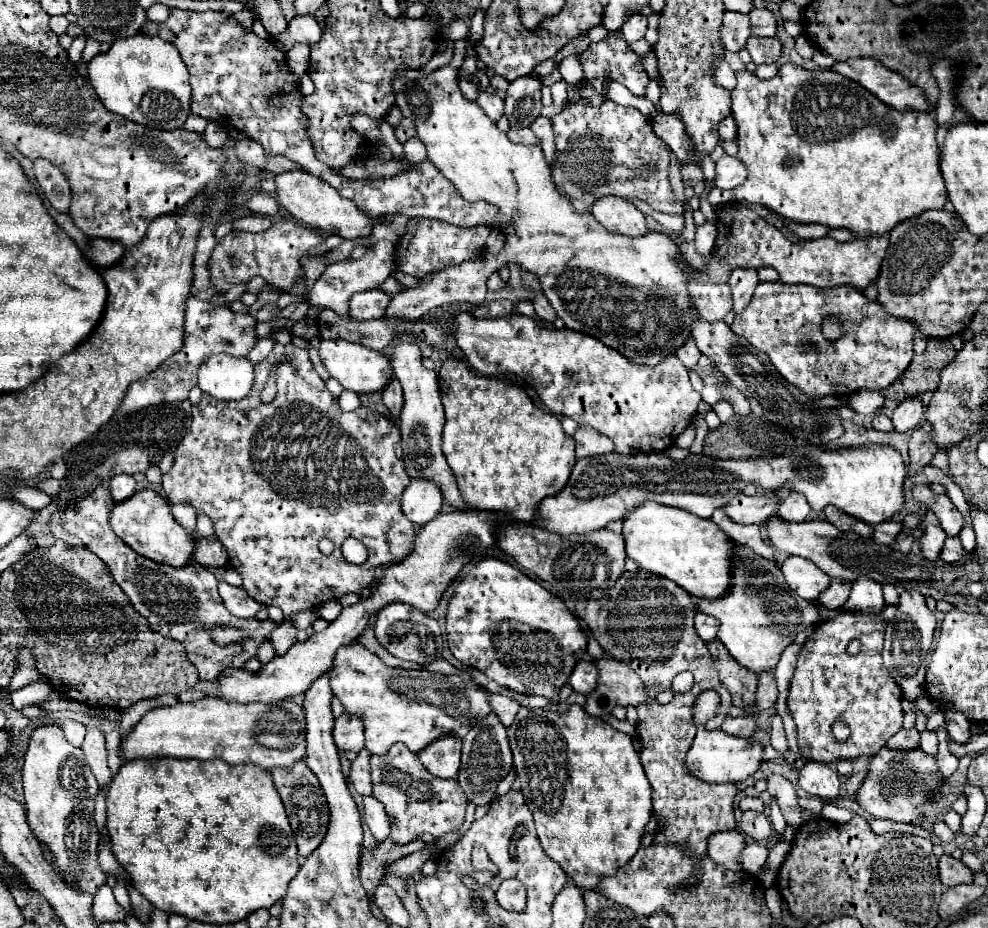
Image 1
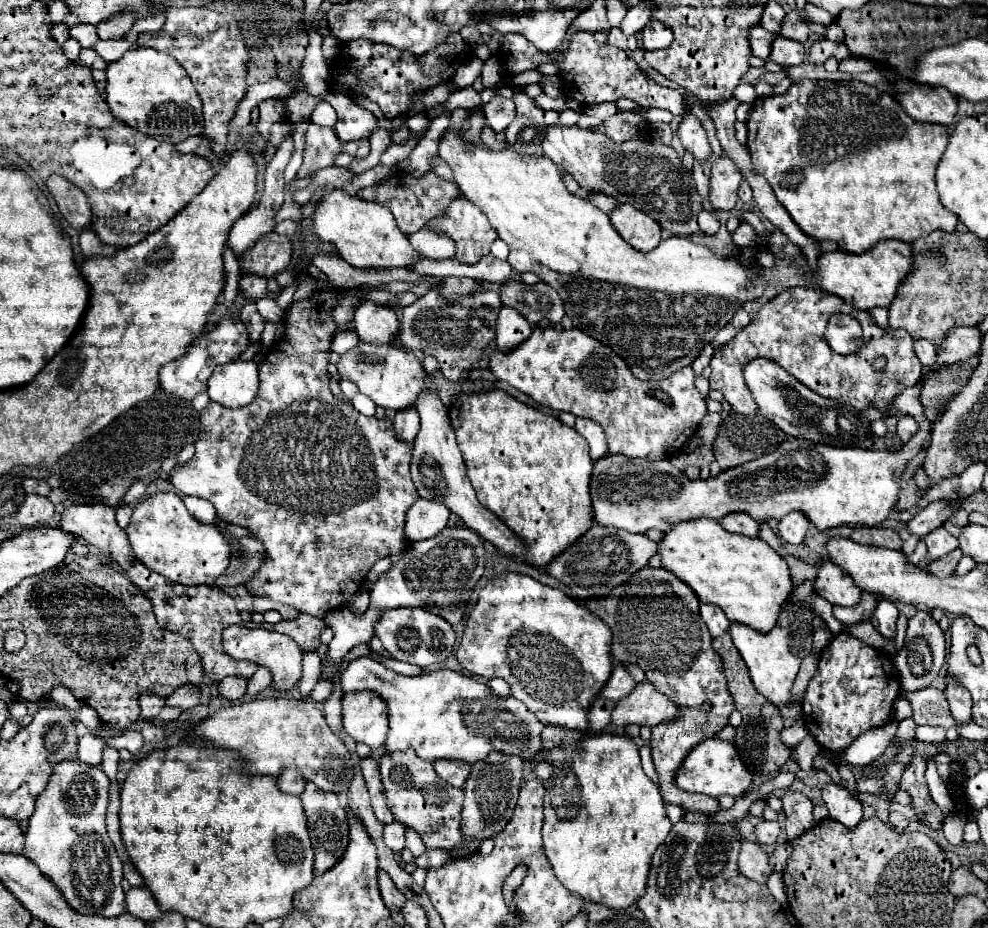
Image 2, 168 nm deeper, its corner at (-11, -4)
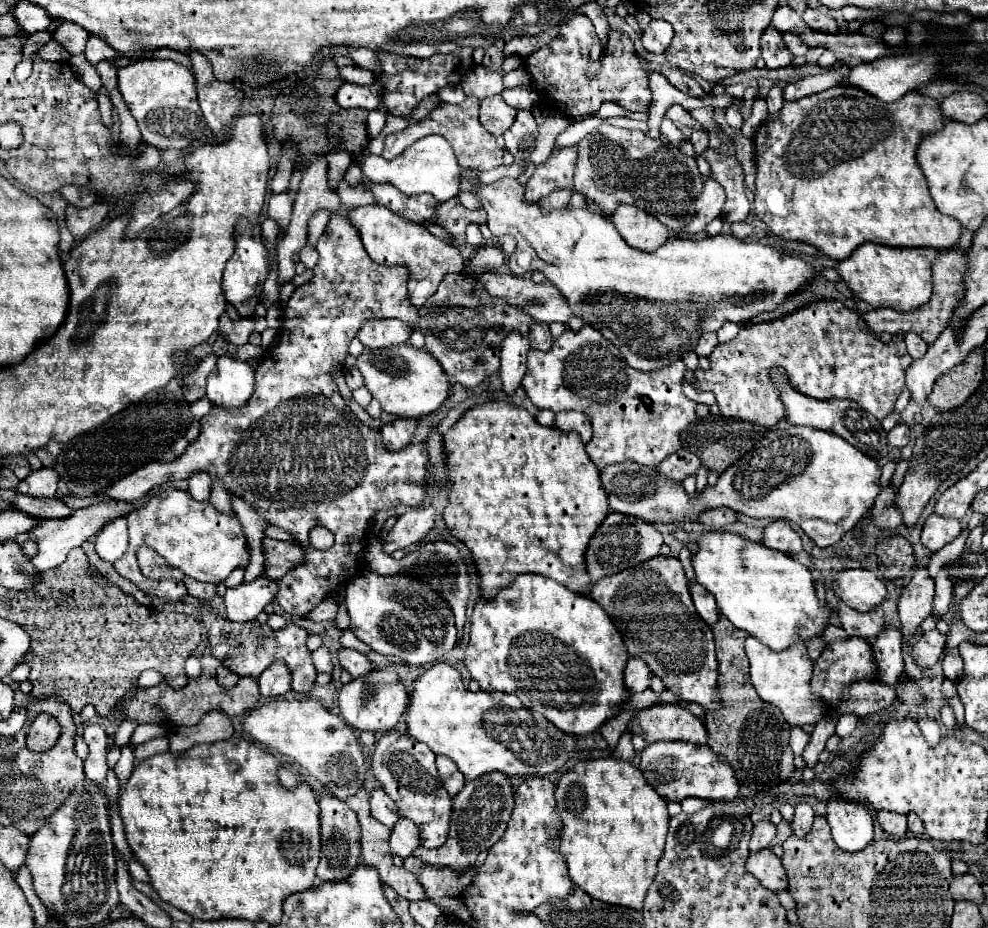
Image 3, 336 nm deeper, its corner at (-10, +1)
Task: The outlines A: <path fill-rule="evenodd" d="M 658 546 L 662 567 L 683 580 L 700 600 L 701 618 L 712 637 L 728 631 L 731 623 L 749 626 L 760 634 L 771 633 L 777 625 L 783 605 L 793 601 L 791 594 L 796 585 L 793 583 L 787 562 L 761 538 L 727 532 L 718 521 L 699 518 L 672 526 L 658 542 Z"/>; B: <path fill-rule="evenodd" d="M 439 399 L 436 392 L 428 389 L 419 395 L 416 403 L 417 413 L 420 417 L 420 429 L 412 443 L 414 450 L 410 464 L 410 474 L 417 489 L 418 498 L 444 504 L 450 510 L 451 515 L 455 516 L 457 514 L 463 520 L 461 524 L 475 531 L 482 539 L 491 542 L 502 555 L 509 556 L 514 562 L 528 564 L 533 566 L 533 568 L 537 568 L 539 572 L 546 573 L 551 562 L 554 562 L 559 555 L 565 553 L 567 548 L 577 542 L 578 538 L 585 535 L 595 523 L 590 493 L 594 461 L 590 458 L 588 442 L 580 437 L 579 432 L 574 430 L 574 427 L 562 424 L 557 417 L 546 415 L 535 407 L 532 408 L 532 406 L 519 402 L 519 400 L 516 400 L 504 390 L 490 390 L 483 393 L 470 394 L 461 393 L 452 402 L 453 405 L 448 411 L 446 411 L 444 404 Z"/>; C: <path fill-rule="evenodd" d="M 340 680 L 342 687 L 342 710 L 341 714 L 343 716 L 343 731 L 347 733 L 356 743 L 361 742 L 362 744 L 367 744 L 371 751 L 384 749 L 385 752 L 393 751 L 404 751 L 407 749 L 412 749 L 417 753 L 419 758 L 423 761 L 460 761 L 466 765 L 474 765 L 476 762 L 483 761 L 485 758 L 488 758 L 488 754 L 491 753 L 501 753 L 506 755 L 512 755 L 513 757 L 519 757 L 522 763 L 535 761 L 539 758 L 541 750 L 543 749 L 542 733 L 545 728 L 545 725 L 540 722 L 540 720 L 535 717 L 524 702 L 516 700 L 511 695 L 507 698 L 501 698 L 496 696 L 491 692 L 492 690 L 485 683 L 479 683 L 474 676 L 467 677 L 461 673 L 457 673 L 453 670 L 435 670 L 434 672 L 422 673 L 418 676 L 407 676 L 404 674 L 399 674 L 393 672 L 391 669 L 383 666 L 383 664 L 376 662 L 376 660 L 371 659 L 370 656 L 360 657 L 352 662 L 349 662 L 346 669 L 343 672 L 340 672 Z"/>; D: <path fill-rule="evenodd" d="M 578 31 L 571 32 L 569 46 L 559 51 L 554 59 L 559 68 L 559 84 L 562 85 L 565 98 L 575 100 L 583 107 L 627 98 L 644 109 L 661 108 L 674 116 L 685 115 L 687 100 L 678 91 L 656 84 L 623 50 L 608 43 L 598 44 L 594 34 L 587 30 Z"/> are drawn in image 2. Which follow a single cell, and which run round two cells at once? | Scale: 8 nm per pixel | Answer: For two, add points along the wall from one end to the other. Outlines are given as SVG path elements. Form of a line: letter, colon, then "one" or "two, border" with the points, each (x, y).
A: two, border (700, 603), (705, 601), (716, 604), (732, 622)
B: two, border (448, 411), (466, 475), (478, 501), (522, 539), (523, 551), (509, 556)
C: two, border (344, 693), (369, 689), (385, 702), (389, 712), (388, 729), (382, 748)
D: one

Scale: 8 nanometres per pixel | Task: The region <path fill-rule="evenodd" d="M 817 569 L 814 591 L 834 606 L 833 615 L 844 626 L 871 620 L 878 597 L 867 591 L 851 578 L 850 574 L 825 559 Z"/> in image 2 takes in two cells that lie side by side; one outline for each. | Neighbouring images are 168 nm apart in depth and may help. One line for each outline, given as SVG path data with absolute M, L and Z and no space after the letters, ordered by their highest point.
M825 559L817 569L814 580L814 591L830 602L834 607L841 606L850 609L862 601L863 589L851 578L850 574Z
M864 591L862 601L858 605L851 606L850 609L841 606L834 607L833 615L844 626L868 622L873 616L878 599L874 594Z

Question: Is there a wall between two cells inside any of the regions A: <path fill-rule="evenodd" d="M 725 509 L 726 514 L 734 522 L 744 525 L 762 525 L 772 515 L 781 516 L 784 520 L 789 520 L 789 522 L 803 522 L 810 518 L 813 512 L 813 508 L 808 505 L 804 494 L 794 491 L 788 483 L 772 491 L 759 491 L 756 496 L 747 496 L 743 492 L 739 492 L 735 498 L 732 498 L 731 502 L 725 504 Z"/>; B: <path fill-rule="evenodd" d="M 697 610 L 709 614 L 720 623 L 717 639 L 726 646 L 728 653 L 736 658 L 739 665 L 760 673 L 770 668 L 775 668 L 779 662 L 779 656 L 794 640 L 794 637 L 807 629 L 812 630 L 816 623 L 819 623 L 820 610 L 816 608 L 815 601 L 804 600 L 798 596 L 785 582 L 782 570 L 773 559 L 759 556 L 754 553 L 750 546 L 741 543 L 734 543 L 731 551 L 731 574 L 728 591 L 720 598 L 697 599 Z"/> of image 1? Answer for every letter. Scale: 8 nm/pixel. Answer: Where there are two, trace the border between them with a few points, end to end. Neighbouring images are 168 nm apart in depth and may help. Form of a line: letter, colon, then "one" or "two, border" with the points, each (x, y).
A: two, border (795, 491), (778, 506), (777, 514)
B: one

